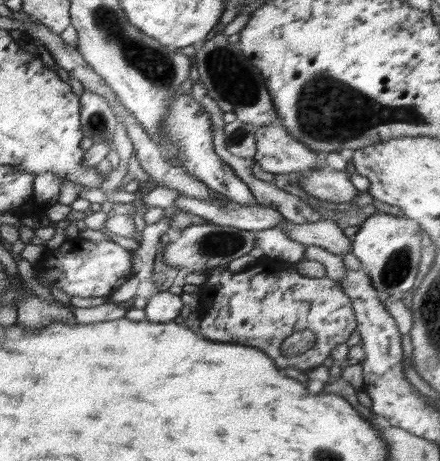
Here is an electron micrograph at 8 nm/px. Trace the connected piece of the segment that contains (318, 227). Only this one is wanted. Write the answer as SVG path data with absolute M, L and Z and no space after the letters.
M322 218L320 221L306 224L284 221L280 227L288 238L292 238L306 247L321 246L342 258L348 254L350 246L353 244L352 238L346 237L343 229L330 219Z

